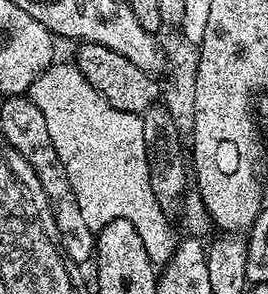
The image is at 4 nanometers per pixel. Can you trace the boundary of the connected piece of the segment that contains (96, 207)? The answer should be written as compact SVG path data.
M61 61L51 65L31 85L28 97L36 109L44 113L52 145L56 145L56 153L60 153L64 169L68 169L68 181L72 181L72 193L76 193L88 229L97 233L108 225L108 221L132 221L151 261L156 265L169 263L176 238L172 223L163 219L150 193L146 164L143 163L146 145L142 116L108 105L101 91L88 85L77 66L70 64L69 67Z

